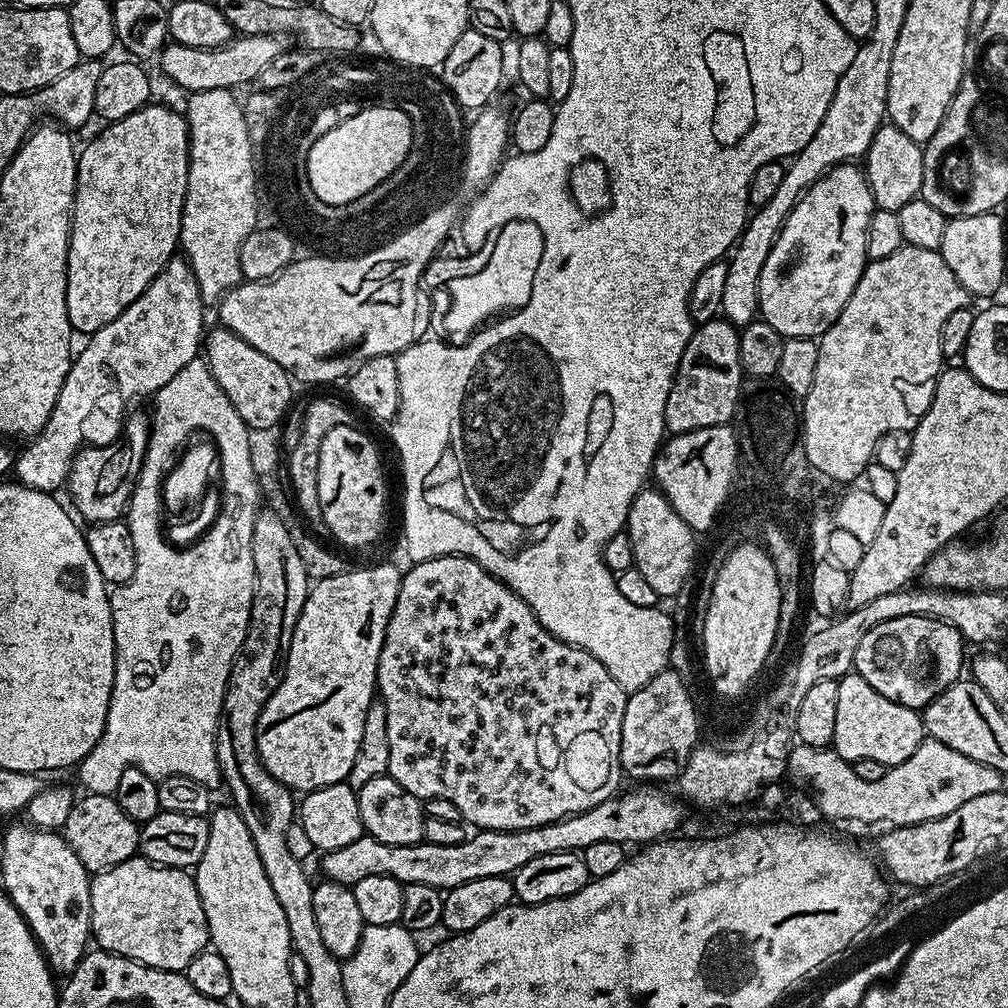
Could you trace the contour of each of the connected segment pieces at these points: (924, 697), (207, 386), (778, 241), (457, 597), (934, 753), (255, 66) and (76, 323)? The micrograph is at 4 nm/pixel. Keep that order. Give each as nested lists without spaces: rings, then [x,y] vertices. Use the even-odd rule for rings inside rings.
[[[929,616],[894,618],[890,622],[882,622],[878,626],[874,626],[874,630],[862,634],[862,642],[858,642],[854,670],[859,676],[866,678],[866,682],[870,682],[870,686],[874,686],[874,690],[878,690],[878,694],[890,698],[890,702],[898,702],[907,708],[923,710],[931,700],[938,698],[938,694],[942,694],[951,684],[955,684],[957,680],[961,679],[963,672],[960,671],[963,668],[965,671],[966,668],[964,648],[966,649],[964,637],[960,635],[959,630],[946,622]]]
[[[200,358],[186,362],[186,366],[182,366],[182,370],[178,370],[178,374],[174,374],[174,378],[156,392],[151,404],[148,452],[144,456],[144,465],[150,474],[144,486],[142,524],[134,524],[142,526],[144,532],[132,535],[138,566],[134,570],[134,578],[130,578],[128,584],[119,585],[110,596],[116,647],[112,697],[102,738],[98,738],[94,750],[90,750],[78,765],[83,791],[94,796],[112,796],[118,786],[118,778],[122,778],[128,768],[142,770],[142,774],[157,782],[167,776],[181,776],[194,778],[194,782],[202,782],[202,786],[210,790],[221,787],[216,732],[220,729],[220,715],[224,712],[230,670],[248,633],[252,599],[256,593],[252,535],[256,513],[262,508],[262,489],[250,462],[248,425],[242,422],[238,410],[230,406],[230,398],[226,398],[222,386],[218,386],[207,363]],[[196,424],[204,424],[204,428],[212,428],[212,432],[220,436],[226,469],[226,513],[221,523],[202,542],[187,545],[184,550],[174,550],[157,535],[159,518],[155,507],[158,506],[160,476],[168,472],[172,456],[176,456],[176,448],[180,448],[180,440],[184,440],[184,436],[188,436],[188,428],[196,428]]]
[[[852,162],[831,168],[822,179],[810,185],[804,195],[796,201],[796,205],[784,220],[784,225],[780,227],[779,234],[774,238],[774,246],[770,246],[770,254],[766,254],[766,262],[762,262],[762,274],[758,282],[759,315],[770,326],[774,326],[778,334],[785,338],[819,338],[835,322],[838,314],[842,314],[850,294],[854,294],[854,286],[858,286],[858,278],[862,278],[864,265],[869,263],[866,254],[866,234],[873,211],[868,178]]]
[[[435,556],[429,560],[418,560],[409,572],[400,577],[398,598],[386,626],[382,650],[378,658],[376,687],[379,699],[386,710],[386,730],[390,737],[390,766],[388,775],[421,802],[434,798],[446,798],[454,802],[460,811],[460,820],[469,820],[476,830],[498,830],[517,832],[527,828],[546,826],[555,820],[565,820],[577,812],[585,812],[610,797],[617,795],[621,787],[620,747],[622,746],[622,714],[626,714],[629,693],[624,691],[614,678],[586,650],[575,648],[565,640],[550,634],[538,622],[534,610],[526,606],[524,599],[510,590],[494,574],[468,556]]]
[[[926,738],[918,746],[918,750],[914,750],[914,754],[906,758],[906,762],[889,767],[886,775],[878,778],[878,782],[872,782],[872,788],[868,788],[868,816],[864,816],[860,824],[874,826],[879,820],[885,820],[885,825],[894,826],[898,820],[907,820],[909,824],[921,824],[923,820],[942,818],[950,814],[950,810],[958,810],[958,806],[962,806],[963,802],[968,802],[978,794],[1001,791],[1000,780],[1001,773],[995,772],[992,767],[974,762],[966,758],[966,754],[958,754],[958,750],[942,742]]]
[[[237,35],[231,44],[223,44],[220,48],[195,48],[182,46],[175,42],[164,45],[164,51],[158,57],[160,68],[180,88],[185,88],[185,93],[201,92],[202,90],[218,90],[219,88],[239,89],[239,84],[248,84],[255,81],[264,70],[279,55],[289,51],[290,44],[282,36],[241,36]]]
[[[149,102],[126,118],[105,123],[104,129],[85,148],[79,149],[76,161],[76,201],[72,203],[72,229],[68,235],[66,278],[66,314],[70,318],[73,333],[91,334],[114,322],[114,318],[118,318],[118,314],[122,314],[122,310],[126,310],[126,306],[130,306],[130,302],[134,302],[134,298],[138,298],[138,294],[142,294],[142,290],[146,290],[146,286],[150,286],[150,282],[154,282],[154,278],[158,278],[162,269],[177,255],[188,181],[188,122],[181,113],[179,116],[174,109],[156,103]]]

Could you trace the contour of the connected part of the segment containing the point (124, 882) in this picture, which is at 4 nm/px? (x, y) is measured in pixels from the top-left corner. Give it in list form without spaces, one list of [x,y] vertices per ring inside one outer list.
[[[137,854],[118,866],[95,873],[91,881],[91,939],[97,949],[113,952],[115,956],[125,956],[128,960],[136,960],[148,968],[183,973],[190,966],[190,962],[194,962],[196,955],[209,947],[208,923],[202,910],[196,881],[185,869],[154,864]]]

